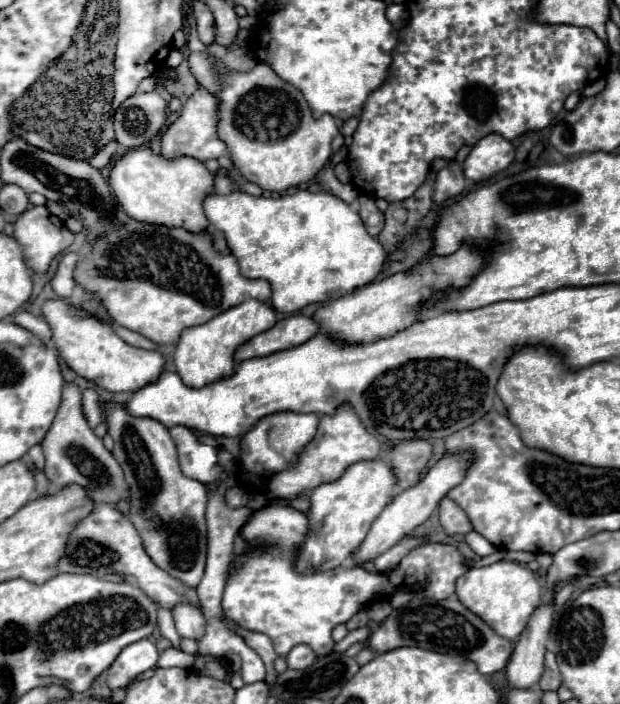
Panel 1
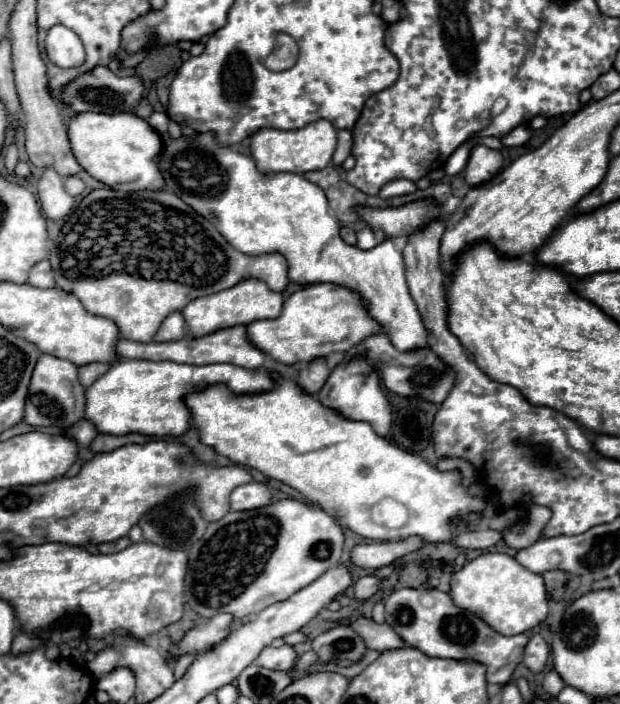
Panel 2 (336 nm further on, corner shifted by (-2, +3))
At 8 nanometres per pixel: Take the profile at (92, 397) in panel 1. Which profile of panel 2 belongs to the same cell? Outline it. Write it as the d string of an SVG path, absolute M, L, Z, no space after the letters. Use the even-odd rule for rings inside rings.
M88 363L88 365L78 367L78 375L80 375L82 385L90 387L98 377L102 377L102 373L106 373L106 369L108 369L106 363Z

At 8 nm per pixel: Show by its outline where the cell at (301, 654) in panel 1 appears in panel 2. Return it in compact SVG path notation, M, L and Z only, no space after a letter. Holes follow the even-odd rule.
M282 645L278 649L274 647L266 647L260 657L258 657L258 665L266 667L266 669L292 669L296 663L296 651L292 645Z

